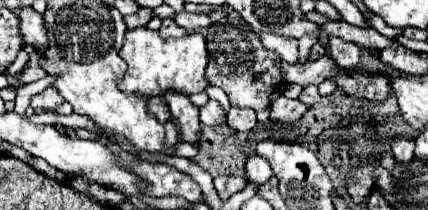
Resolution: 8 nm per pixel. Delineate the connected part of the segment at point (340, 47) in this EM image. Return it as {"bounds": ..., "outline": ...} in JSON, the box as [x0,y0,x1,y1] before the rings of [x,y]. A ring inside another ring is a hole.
{"bounds":[329,37,361,69],"outline":[[[329,37],[329,53],[341,69],[355,69],[361,61],[361,49],[355,43],[347,43],[339,37]]]}

